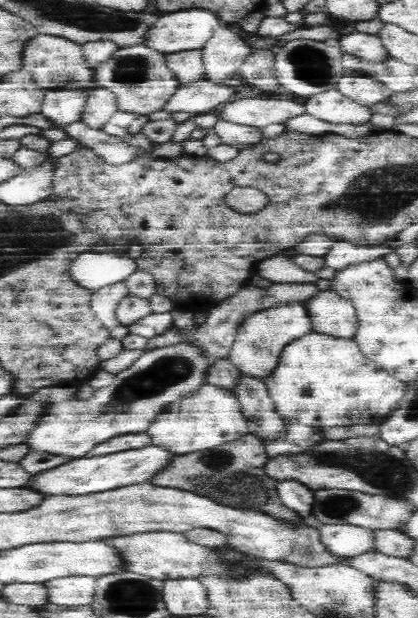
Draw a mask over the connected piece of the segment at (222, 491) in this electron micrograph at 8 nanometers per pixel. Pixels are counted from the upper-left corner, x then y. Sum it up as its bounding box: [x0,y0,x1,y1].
[147,433,301,522]

